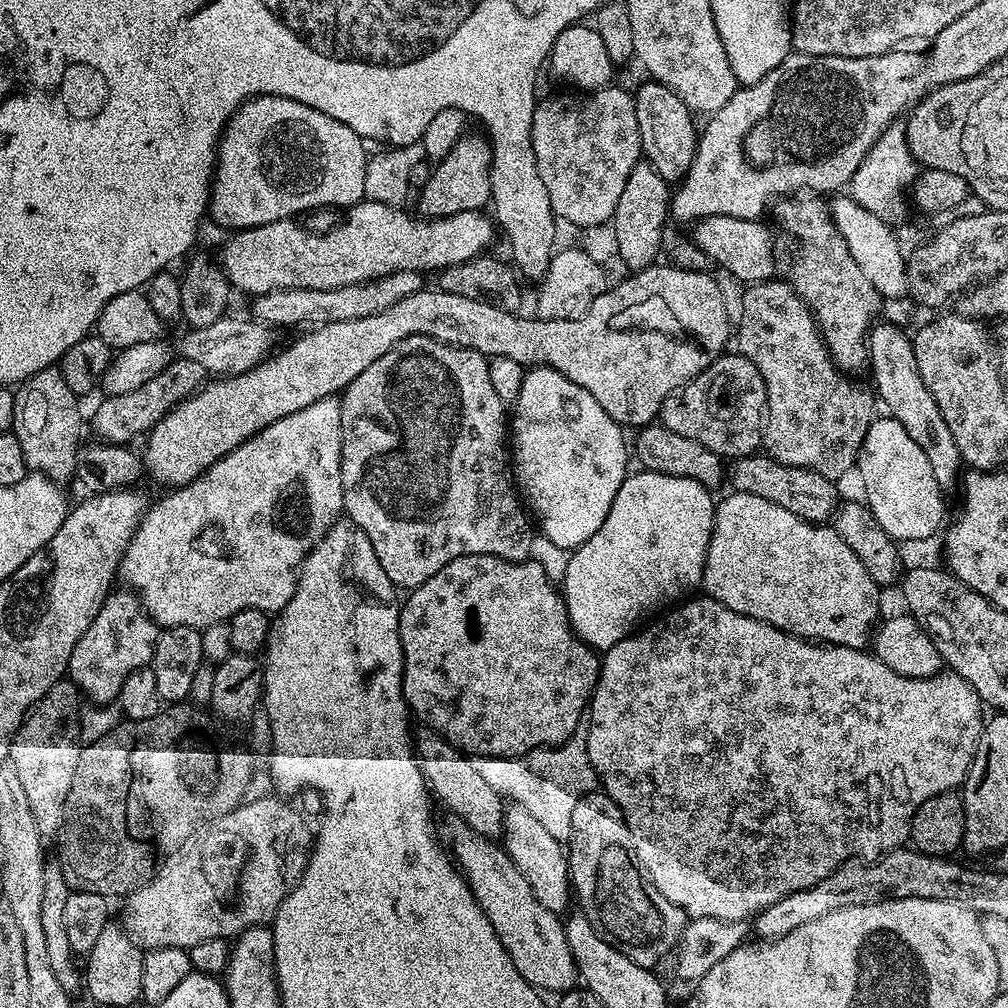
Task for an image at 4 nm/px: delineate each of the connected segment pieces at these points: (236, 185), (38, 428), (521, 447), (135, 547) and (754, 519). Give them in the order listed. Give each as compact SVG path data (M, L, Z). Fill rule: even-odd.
M254 96L240 105L240 109L235 112L224 126L224 134L220 137L219 145L216 149L216 166L212 177L212 187L210 189L210 216L217 225L224 224L228 230L243 230L257 224L269 224L278 222L285 218L299 217L299 212L308 212L311 208L328 208L331 204L337 204L340 210L347 210L353 204L359 204L365 199L364 183L366 182L366 166L368 165L369 153L364 153L365 141L350 126L298 102L294 98L282 98L281 96Z
M53 366L24 381L15 389L15 393L11 433L22 445L22 458L26 458L29 469L57 482L72 480L76 475L76 453L82 445L81 401L76 392L66 386L66 378L62 378L59 367Z
M532 366L525 371L522 390L518 390L518 398L510 412L510 460L514 465L515 487L522 493L527 507L531 509L534 516L534 511L536 511L536 516L540 519L541 529L539 528L539 531L551 547L575 550L581 544L586 543L606 521L606 516L610 514L611 503L614 502L615 495L618 494L619 487L622 486L625 477L629 475L627 462L630 448L628 444L624 445L624 432L625 429L617 424L614 418L610 418L610 414L606 414L606 410L602 410L602 406L598 406L598 402L594 402L591 394L582 390L582 386L570 382L570 378L566 378L558 370L543 366Z
M336 398L319 400L306 410L297 410L294 414L286 414L286 418L278 418L270 426L255 432L242 446L238 446L230 454L226 454L218 462L211 464L198 479L188 484L179 485L169 496L153 503L140 519L138 530L124 551L120 563L119 579L125 580L129 589L135 590L144 606L144 611L156 621L161 629L174 626L188 626L201 630L211 624L222 624L232 619L238 610L257 608L269 614L281 612L294 598L298 569L304 559L312 553L312 548L331 530L333 524L341 519L344 512L344 491L342 490L342 430L340 429L340 401Z
M735 490L729 493L724 501L715 505L715 524L705 558L703 591L722 602L722 606L755 620L765 620L791 636L863 649L881 619L882 588L870 578L866 566L858 562L858 554L838 538L835 527L811 524L809 520L798 518L798 514L790 514L790 510L782 510L782 506L754 494Z

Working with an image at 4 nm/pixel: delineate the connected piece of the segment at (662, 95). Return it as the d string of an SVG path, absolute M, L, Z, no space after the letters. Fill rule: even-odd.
M647 83L634 92L640 151L643 159L650 166L654 166L654 170L658 170L658 174L662 174L662 178L668 181L669 185L676 186L694 162L698 124L696 128L695 122L692 121L692 109L686 106L686 102L682 102L682 98L678 98L678 94L674 94L674 90L670 90L664 84Z

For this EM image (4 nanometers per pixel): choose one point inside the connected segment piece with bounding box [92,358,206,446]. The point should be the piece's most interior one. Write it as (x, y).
(119, 419)

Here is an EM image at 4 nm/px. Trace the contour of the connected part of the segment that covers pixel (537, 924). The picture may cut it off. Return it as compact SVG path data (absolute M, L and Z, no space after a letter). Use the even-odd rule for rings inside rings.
M455 818L447 819L439 821L438 835L450 849L460 871L464 873L464 879L472 889L474 898L480 903L490 926L494 926L518 974L522 974L522 978L526 978L526 982L533 988L545 993L571 992L577 987L578 973L570 954L570 942L566 942L564 920L557 913L546 910L546 906L542 906L542 902L534 898L530 882L522 878L522 874L499 843L470 830L466 822Z

